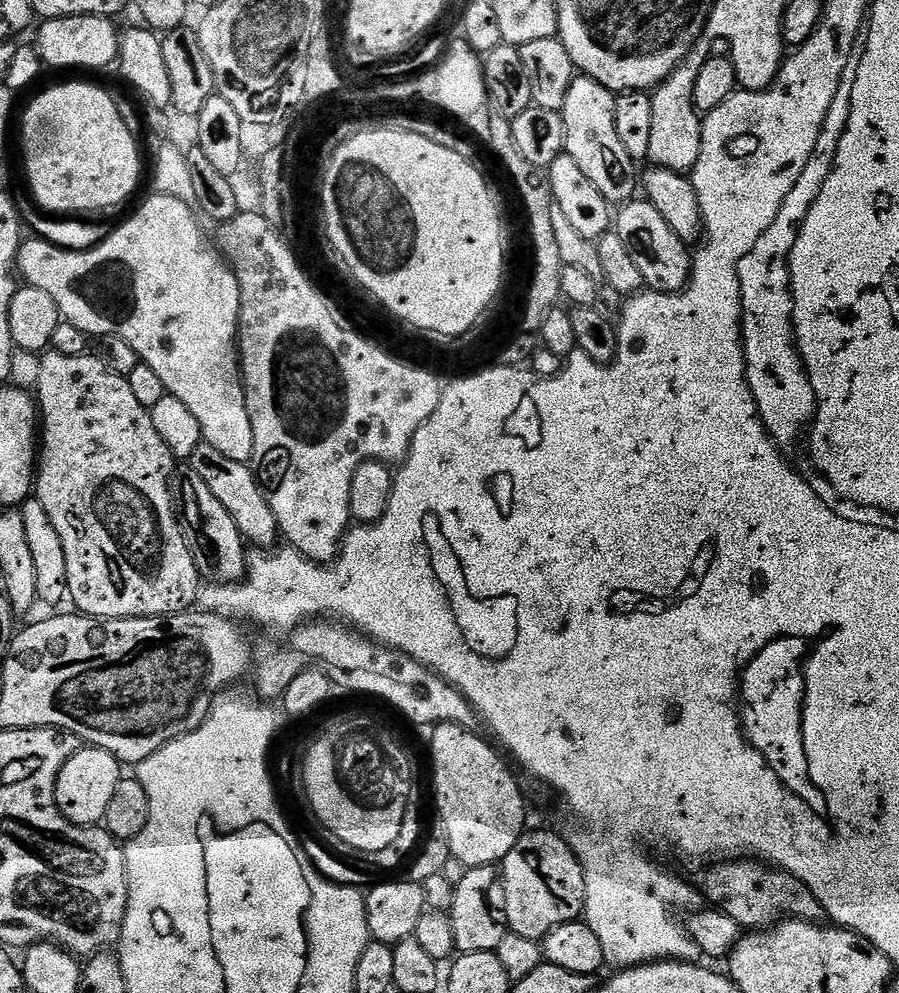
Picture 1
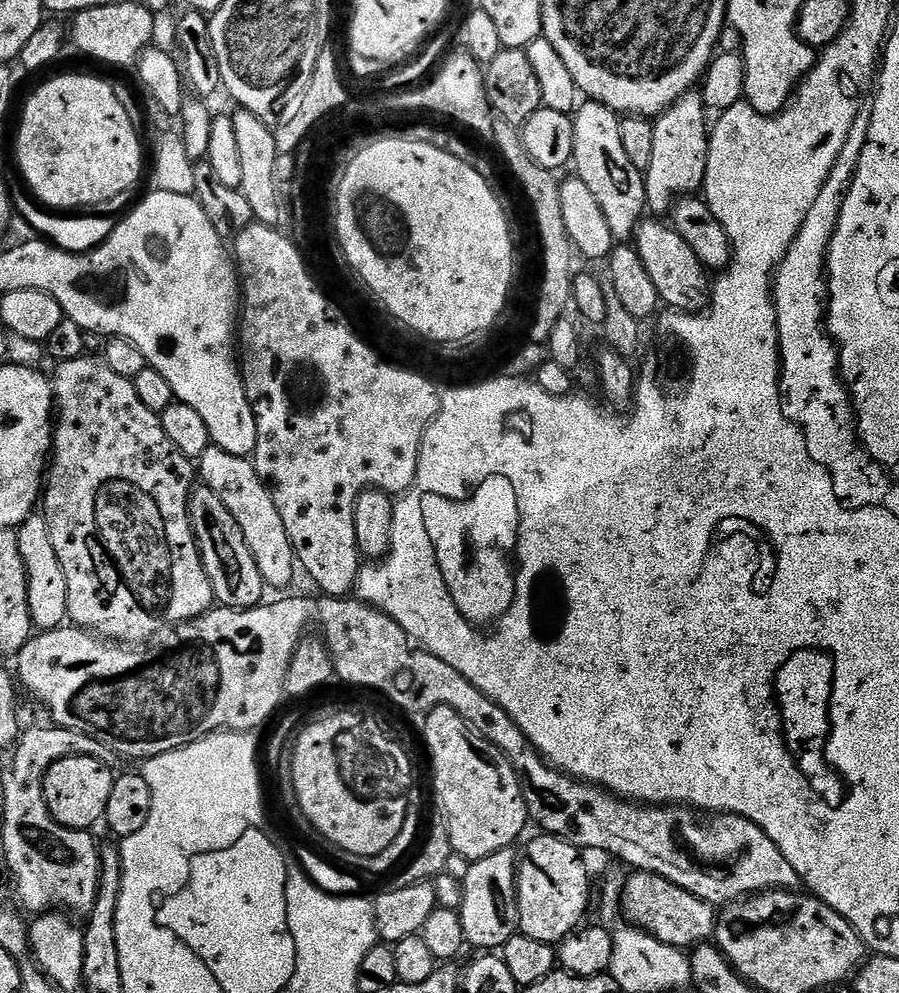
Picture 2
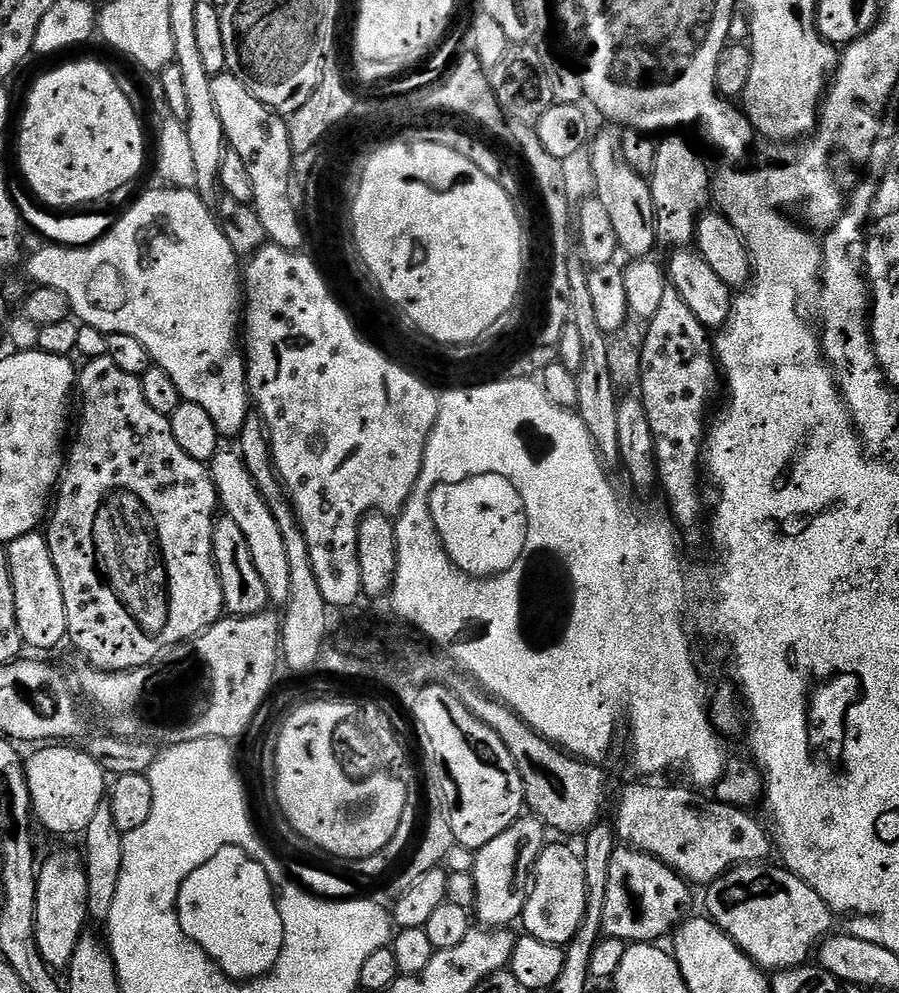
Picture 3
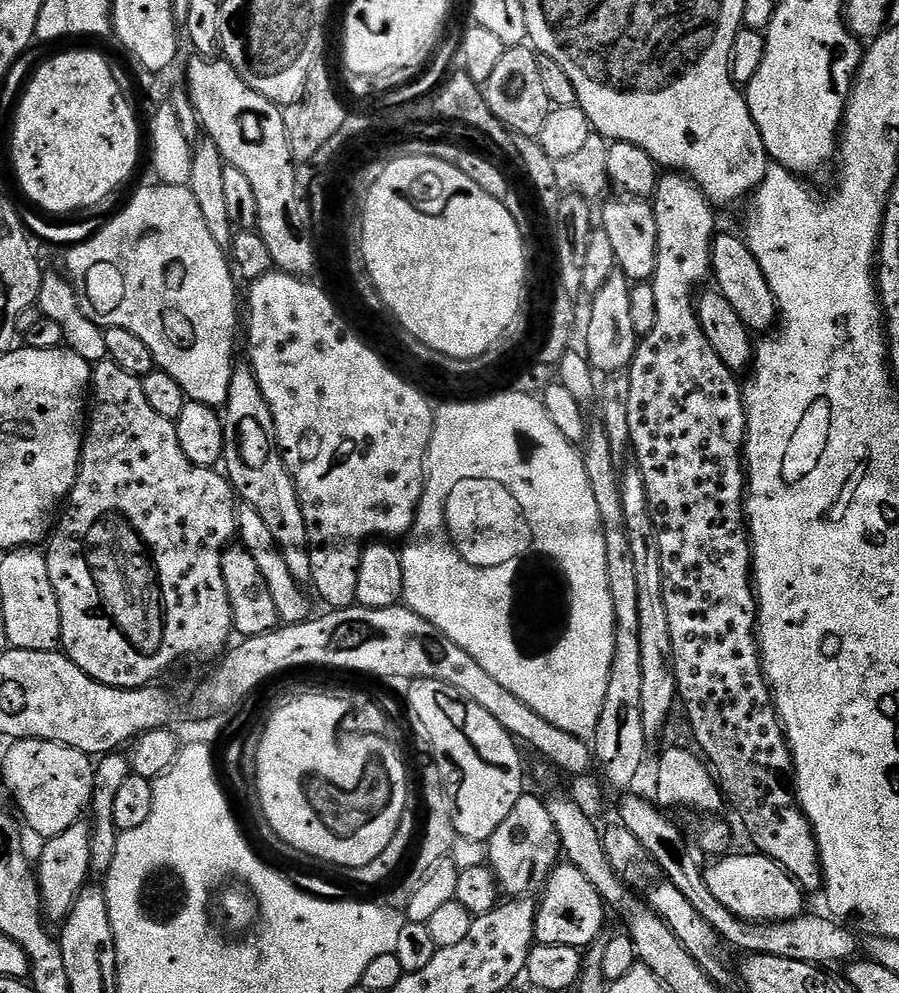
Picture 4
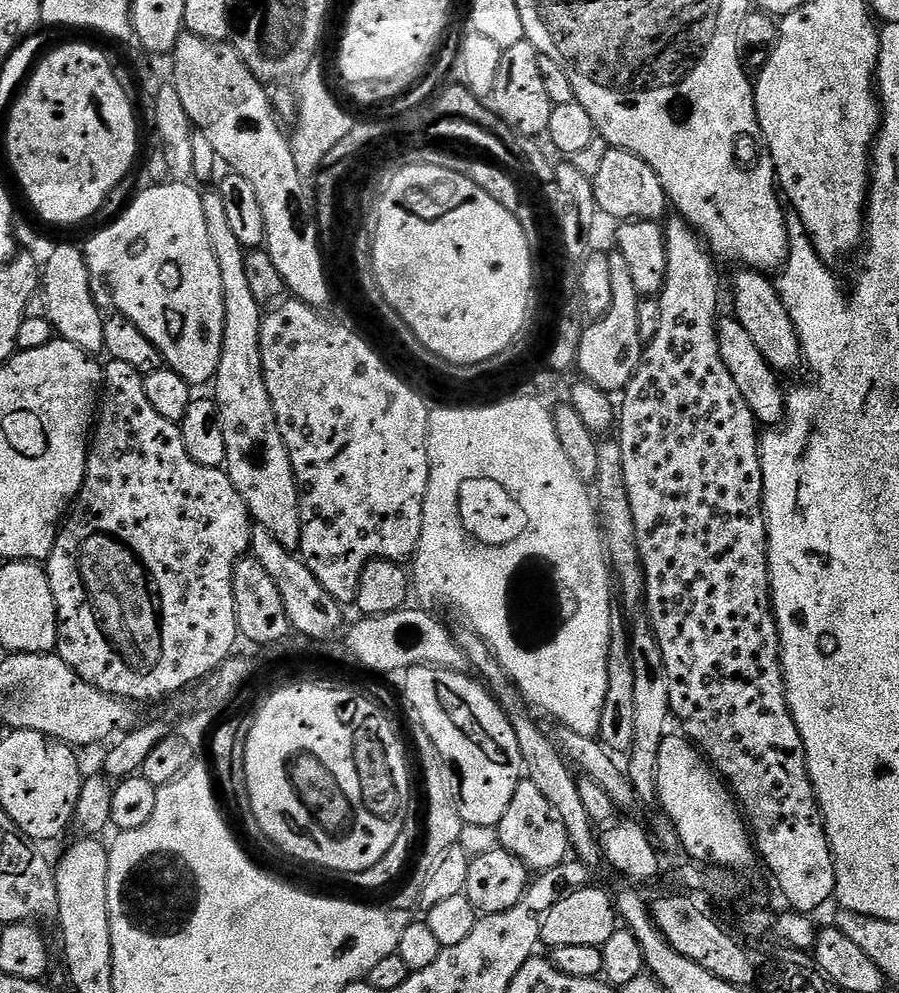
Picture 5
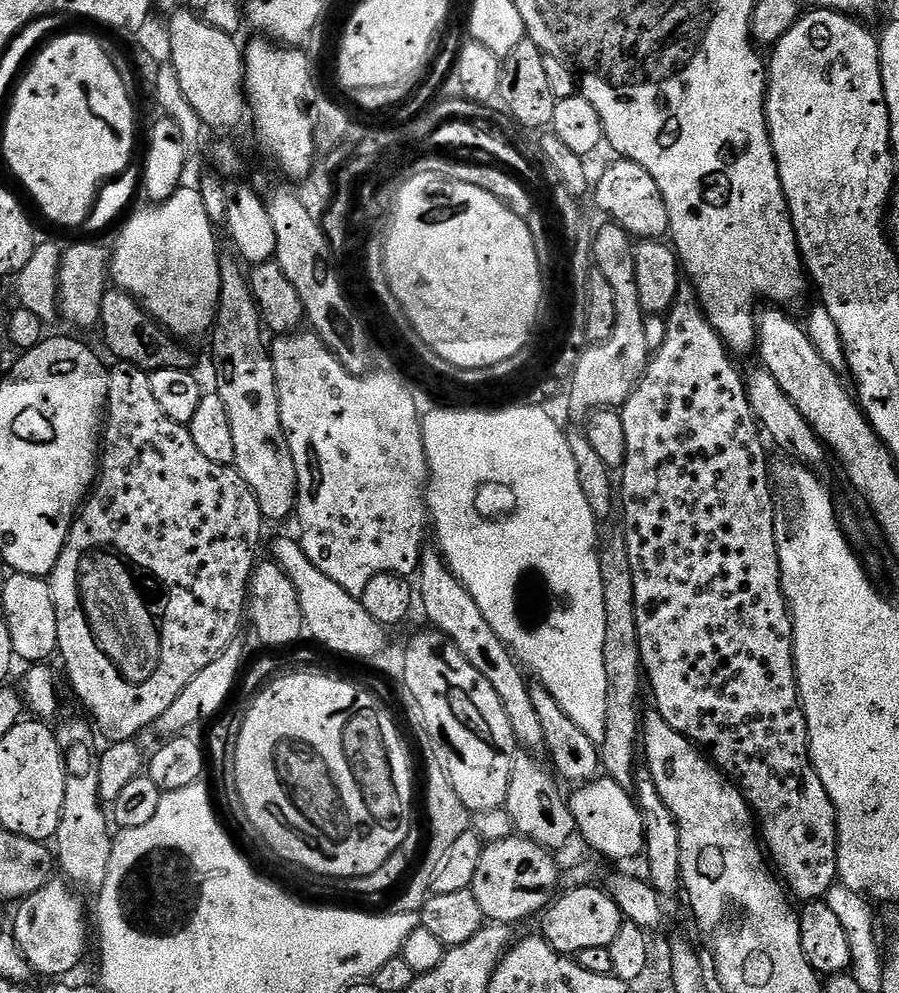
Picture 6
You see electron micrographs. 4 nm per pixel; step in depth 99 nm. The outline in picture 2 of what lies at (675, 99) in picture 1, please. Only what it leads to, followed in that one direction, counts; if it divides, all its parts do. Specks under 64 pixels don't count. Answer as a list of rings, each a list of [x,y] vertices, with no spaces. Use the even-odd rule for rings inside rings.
[[[693,90],[675,100],[666,111],[655,117],[652,126],[654,147],[650,166],[644,173],[644,203],[653,217],[667,217],[677,198],[699,193],[703,189],[708,157],[704,116],[706,117],[706,109],[701,93]]]

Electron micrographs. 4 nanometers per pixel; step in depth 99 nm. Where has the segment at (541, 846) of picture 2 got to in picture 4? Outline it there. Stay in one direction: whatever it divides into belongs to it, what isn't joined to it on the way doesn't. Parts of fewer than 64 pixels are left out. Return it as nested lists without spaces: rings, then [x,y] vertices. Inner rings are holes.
[[[567,862],[557,863],[543,885],[543,892],[544,897],[539,897],[536,909],[536,944],[574,946],[587,950],[594,941],[601,939],[606,905],[598,890],[586,882],[582,870]]]

